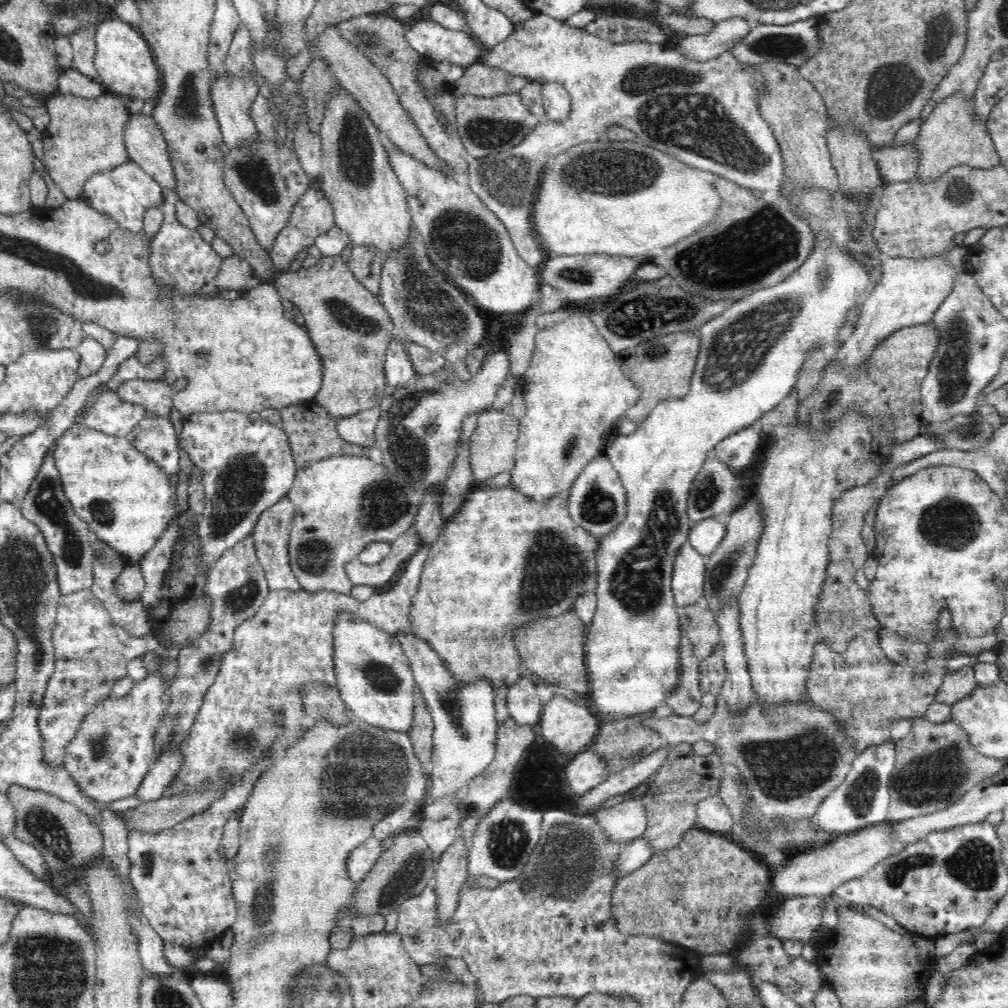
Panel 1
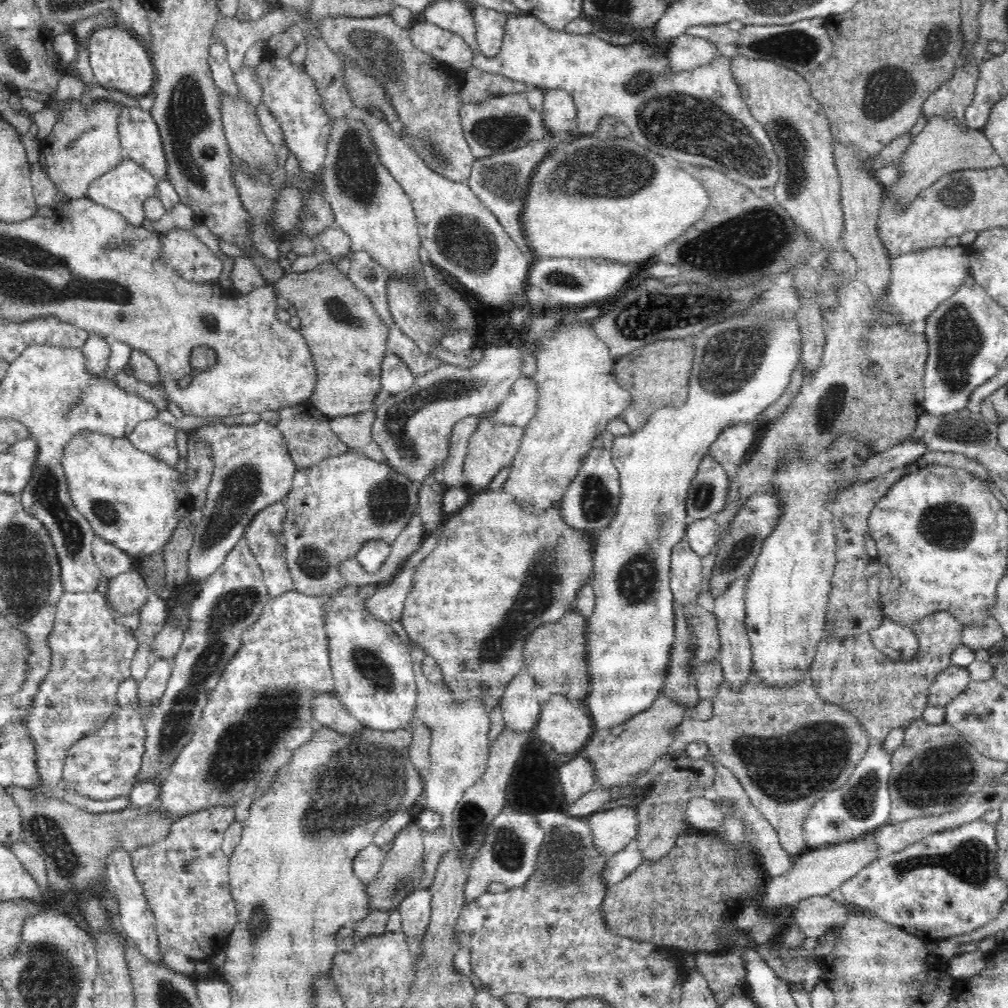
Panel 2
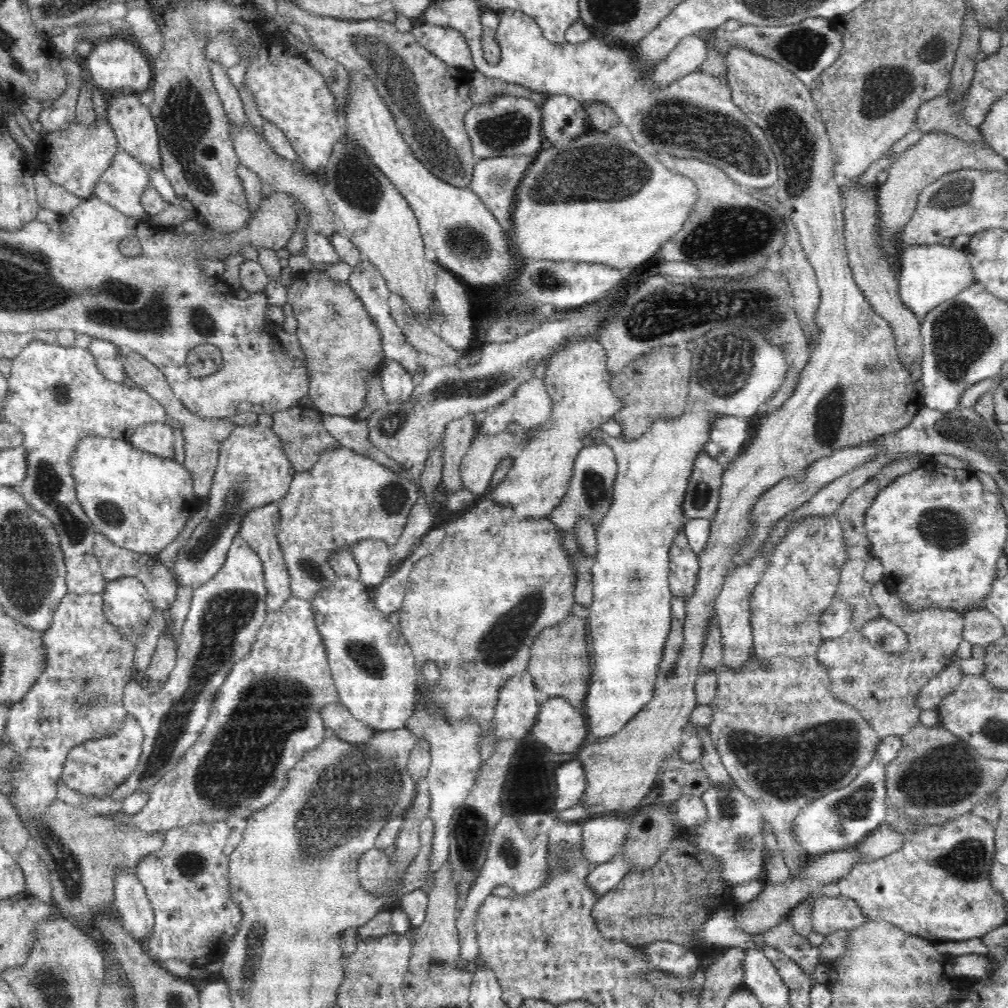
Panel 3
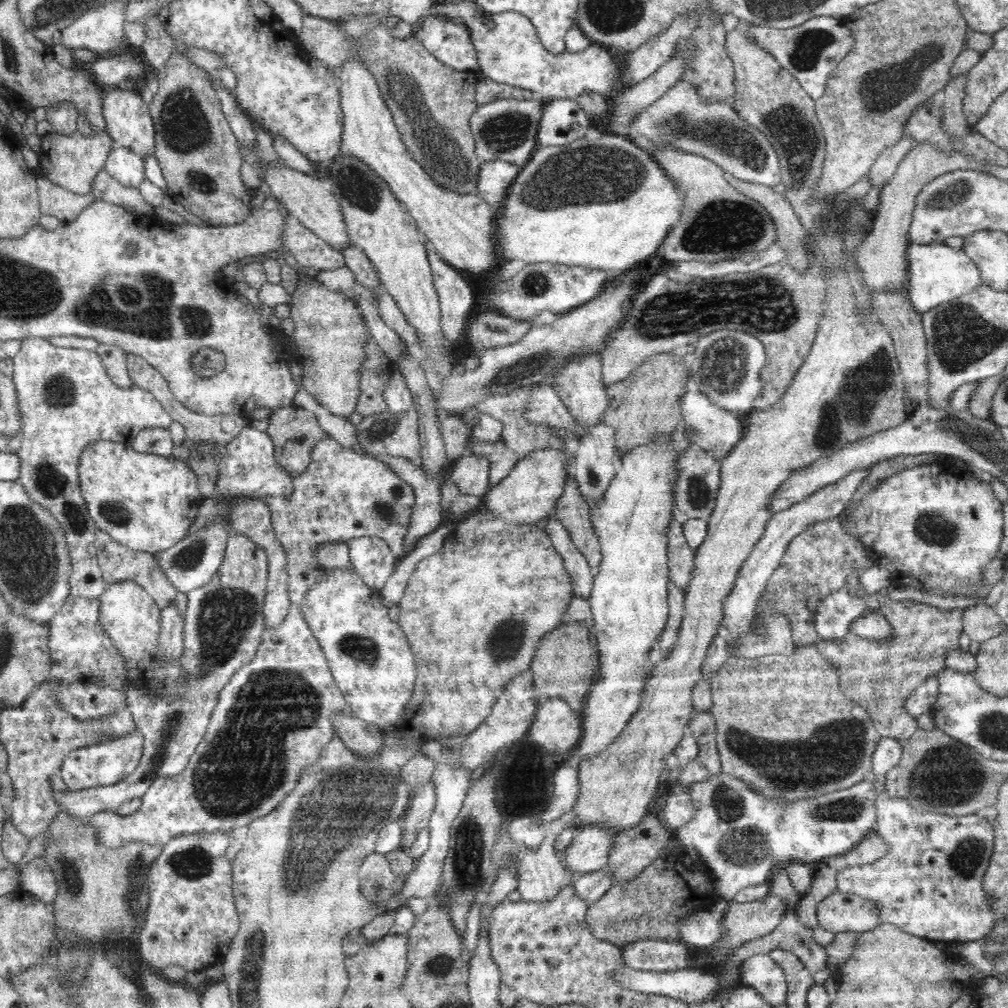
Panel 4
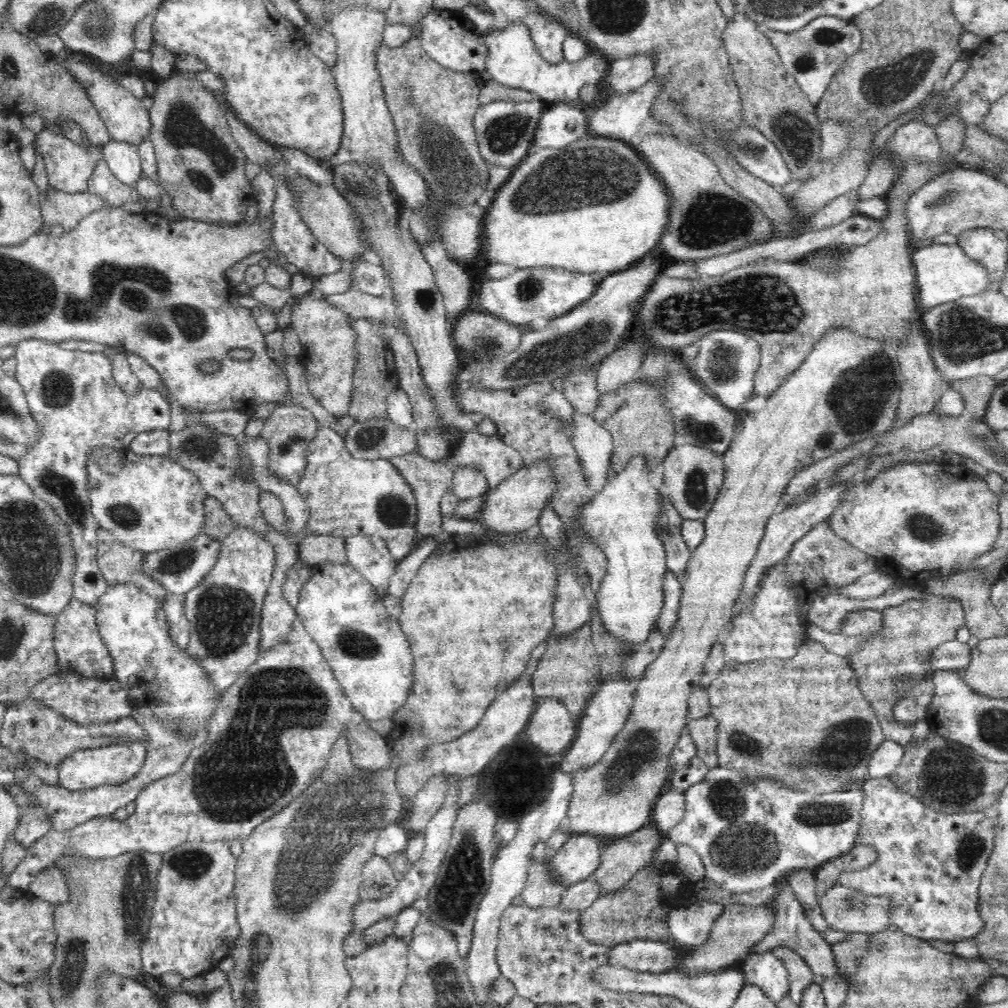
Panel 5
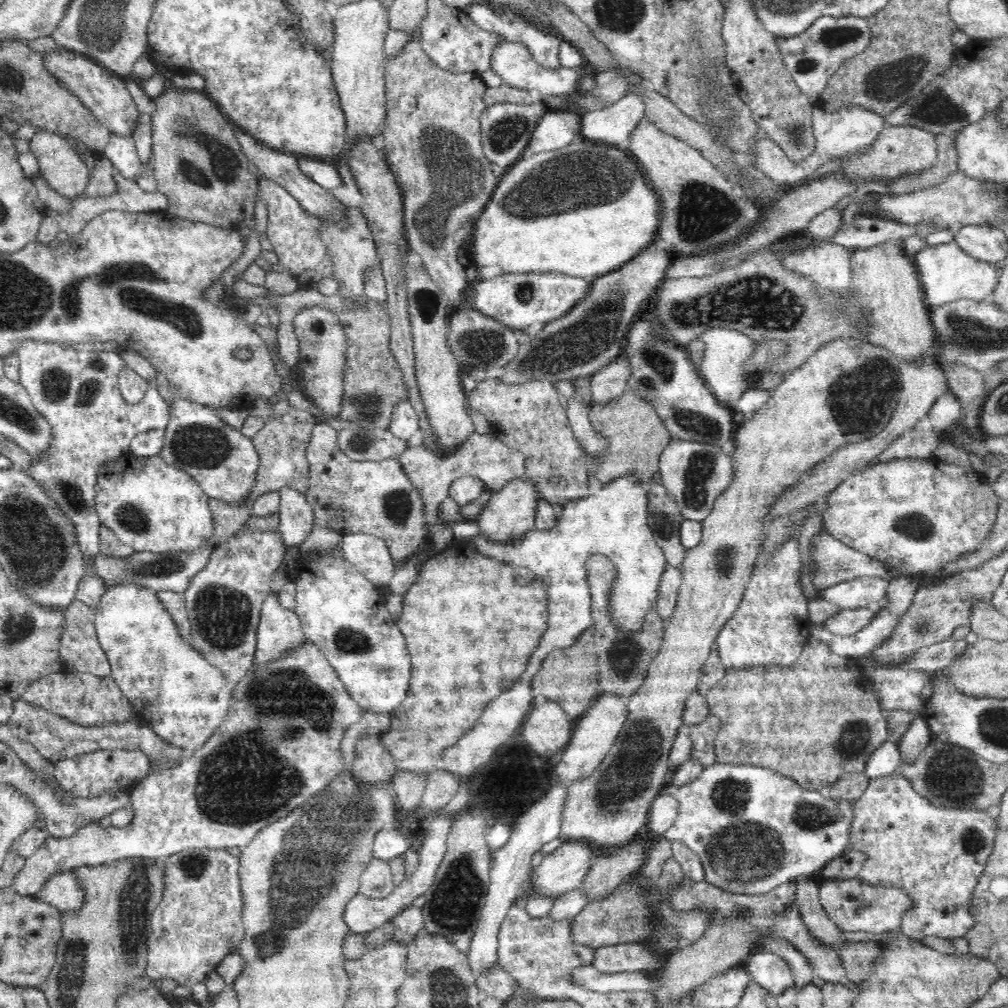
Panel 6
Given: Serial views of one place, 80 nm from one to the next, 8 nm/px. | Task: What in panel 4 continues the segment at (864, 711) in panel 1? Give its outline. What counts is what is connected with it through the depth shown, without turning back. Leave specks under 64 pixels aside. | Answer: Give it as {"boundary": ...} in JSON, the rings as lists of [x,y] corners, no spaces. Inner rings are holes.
{"boundary":[[[887,588],[880,590],[876,595],[880,601],[879,612],[886,617],[896,633],[888,644],[880,640],[862,639],[850,633],[841,640],[821,640],[816,646],[818,651],[840,672],[842,692],[846,692],[850,700],[862,704],[870,712],[870,720],[874,721],[874,726],[878,729],[881,738],[894,738],[904,742],[912,738],[919,728],[917,719],[906,713],[906,700],[926,679],[935,677],[938,672],[946,668],[944,665],[946,654],[959,647],[959,639],[963,632],[963,610],[939,609],[914,600],[892,600],[887,597]]]}

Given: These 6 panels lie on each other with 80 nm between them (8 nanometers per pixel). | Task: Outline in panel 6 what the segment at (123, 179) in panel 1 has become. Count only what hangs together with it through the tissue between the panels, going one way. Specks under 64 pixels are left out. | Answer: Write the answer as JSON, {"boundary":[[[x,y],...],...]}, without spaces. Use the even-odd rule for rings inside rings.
{"boundary":[[[111,133],[106,145],[104,157],[110,160],[115,171],[129,180],[134,180],[144,172],[144,165],[138,155],[133,135],[120,136]]]}

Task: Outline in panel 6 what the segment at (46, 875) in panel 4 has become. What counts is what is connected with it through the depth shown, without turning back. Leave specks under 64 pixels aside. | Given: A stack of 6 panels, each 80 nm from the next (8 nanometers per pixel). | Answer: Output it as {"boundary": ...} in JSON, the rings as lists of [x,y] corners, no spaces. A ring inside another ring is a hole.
{"boundary":[[[74,871],[58,872],[48,878],[37,896],[60,913],[79,912],[84,904],[84,889],[80,887]]]}

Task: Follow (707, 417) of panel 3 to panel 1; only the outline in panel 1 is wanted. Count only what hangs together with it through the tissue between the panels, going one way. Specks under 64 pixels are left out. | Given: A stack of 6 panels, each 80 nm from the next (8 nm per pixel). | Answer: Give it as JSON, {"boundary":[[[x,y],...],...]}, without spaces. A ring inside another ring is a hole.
{"boundary":[[[795,189],[792,193],[784,195],[784,197],[787,196],[791,196],[795,200],[794,203],[796,203],[798,211],[801,214],[805,214],[804,219],[806,219],[806,222],[816,235],[816,244],[814,244],[814,250],[810,252],[808,260],[796,272],[788,276],[786,282],[775,284],[772,288],[764,288],[764,290],[758,290],[758,292],[750,294],[748,298],[740,300],[732,308],[724,310],[722,314],[718,314],[716,318],[708,320],[706,324],[699,327],[698,335],[701,340],[700,352],[698,353],[691,378],[689,392],[686,396],[674,399],[666,398],[664,402],[656,405],[656,408],[650,412],[646,420],[638,424],[638,428],[634,433],[630,435],[617,434],[612,445],[605,449],[612,466],[616,469],[626,489],[627,509],[625,521],[620,523],[611,533],[599,538],[599,547],[596,555],[598,576],[596,590],[594,590],[597,594],[597,609],[595,610],[592,622],[586,627],[586,633],[588,634],[586,636],[588,654],[585,657],[585,664],[589,677],[588,690],[592,692],[592,696],[589,696],[589,698],[592,700],[594,709],[596,709],[595,711],[592,710],[592,712],[598,716],[600,722],[616,721],[633,715],[639,715],[640,713],[654,711],[657,707],[665,704],[666,698],[674,692],[673,690],[676,684],[678,684],[678,679],[680,679],[680,640],[682,640],[680,634],[682,634],[682,630],[679,623],[679,616],[677,615],[673,590],[671,589],[671,578],[673,575],[674,557],[680,546],[688,541],[689,538],[691,527],[689,518],[687,517],[687,502],[694,479],[702,468],[703,462],[708,456],[712,455],[712,450],[718,442],[736,434],[736,432],[744,430],[744,428],[755,426],[757,420],[762,415],[772,410],[781,400],[784,400],[789,395],[792,387],[797,384],[797,376],[801,371],[802,365],[805,363],[805,354],[808,348],[816,346],[816,349],[822,349],[826,344],[835,346],[838,335],[842,333],[842,330],[844,330],[843,326],[847,323],[847,316],[853,315],[853,308],[860,304],[860,295],[868,288],[868,284],[870,284],[871,280],[867,273],[867,268],[856,262],[852,264],[852,259],[849,259],[848,255],[844,253],[844,249],[842,249],[848,246],[850,242],[853,242],[853,238],[858,234],[858,228],[864,224],[864,212],[863,208],[861,208],[861,202],[854,201],[854,197],[846,197],[846,195],[842,195],[840,192],[832,195],[826,189]]]}

